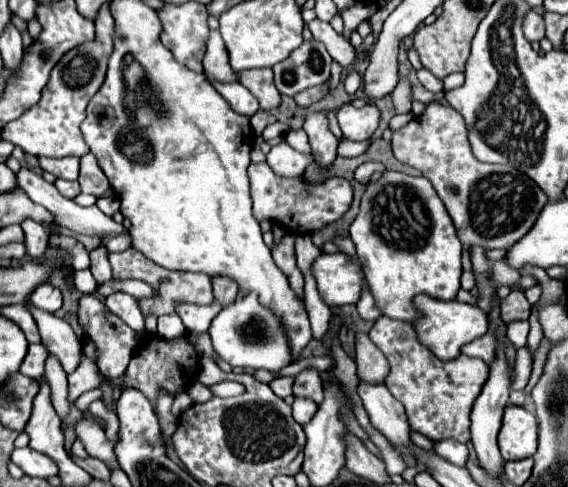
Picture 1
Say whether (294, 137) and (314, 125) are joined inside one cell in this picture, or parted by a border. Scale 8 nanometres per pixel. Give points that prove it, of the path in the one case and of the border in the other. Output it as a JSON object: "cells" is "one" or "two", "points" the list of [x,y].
{"cells":"two","points":[[303,128],[304,131],[306,131],[306,133],[308,134],[308,139],[312,147],[312,154]]}

